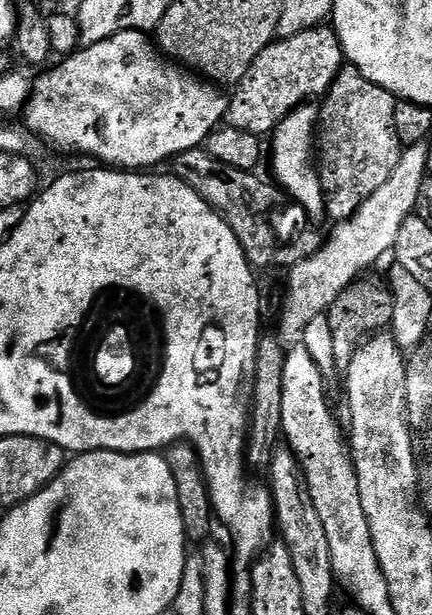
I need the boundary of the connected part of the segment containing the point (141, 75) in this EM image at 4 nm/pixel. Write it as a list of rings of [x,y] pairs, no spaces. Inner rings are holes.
[[[124,30],[107,40],[103,40],[94,46],[87,46],[78,49],[76,52],[62,57],[61,63],[54,70],[46,69],[41,79],[33,82],[33,92],[29,96],[29,101],[24,107],[24,125],[27,129],[37,134],[46,143],[54,142],[57,146],[62,146],[65,150],[78,150],[81,154],[90,154],[93,158],[98,158],[98,163],[108,164],[113,168],[124,168],[129,172],[137,172],[142,168],[157,168],[160,162],[176,159],[178,154],[204,147],[209,141],[209,134],[226,121],[229,112],[229,98],[224,94],[224,89],[218,88],[214,83],[182,68],[176,61],[170,60],[162,54],[156,41],[146,31]]]

